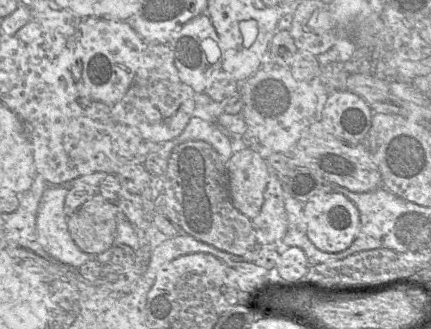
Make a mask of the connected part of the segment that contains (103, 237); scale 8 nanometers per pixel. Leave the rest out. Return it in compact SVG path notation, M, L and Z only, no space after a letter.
M100 194L67 218L72 240L81 251L92 256L114 246L117 224L115 207Z

